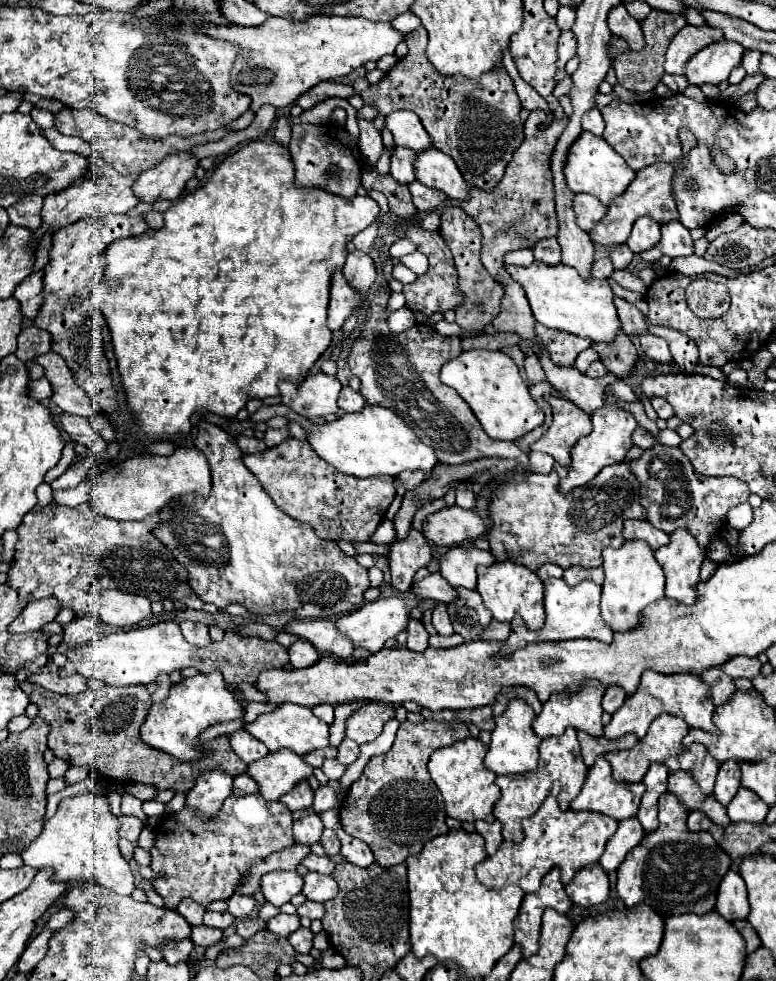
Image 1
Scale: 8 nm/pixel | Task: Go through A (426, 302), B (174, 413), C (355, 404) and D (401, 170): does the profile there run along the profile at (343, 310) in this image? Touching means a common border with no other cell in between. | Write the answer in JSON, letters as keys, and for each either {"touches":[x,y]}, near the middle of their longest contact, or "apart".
{"A":"apart","B":{"touches":[328,301]},"C":"apart","D":"apart"}

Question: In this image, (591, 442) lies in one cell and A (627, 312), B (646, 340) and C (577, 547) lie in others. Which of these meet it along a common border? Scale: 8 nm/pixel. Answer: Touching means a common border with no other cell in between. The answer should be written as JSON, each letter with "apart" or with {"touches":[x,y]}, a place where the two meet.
{"A":"apart","B":"apart","C":{"touches":[587,481]}}

